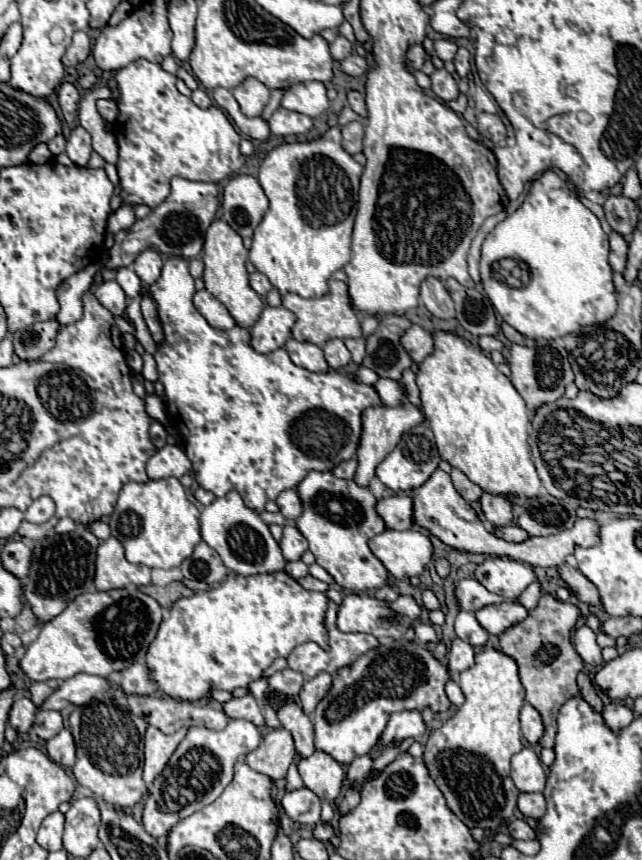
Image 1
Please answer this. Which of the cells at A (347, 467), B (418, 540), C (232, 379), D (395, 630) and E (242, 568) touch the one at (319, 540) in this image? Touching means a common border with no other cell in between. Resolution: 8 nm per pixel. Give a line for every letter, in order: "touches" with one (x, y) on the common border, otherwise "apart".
A: touches (340, 477)
B: touches (375, 554)
C: touches (312, 471)
D: touches (359, 592)
E: apart

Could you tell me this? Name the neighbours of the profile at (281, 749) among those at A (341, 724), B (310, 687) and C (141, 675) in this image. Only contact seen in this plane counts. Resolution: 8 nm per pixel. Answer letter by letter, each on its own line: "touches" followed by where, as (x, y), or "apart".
A: apart
B: apart
C: apart

